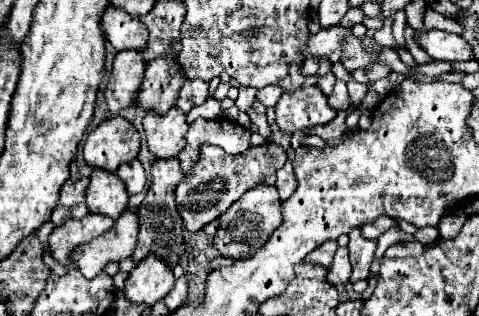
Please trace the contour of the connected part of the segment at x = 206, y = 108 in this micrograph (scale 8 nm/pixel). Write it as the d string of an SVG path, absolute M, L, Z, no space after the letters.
M208 98L204 104L194 106L194 108L186 114L186 122L192 124L196 118L208 118L208 120L212 120L212 118L218 118L220 114L222 114L220 102L214 100L214 98Z

